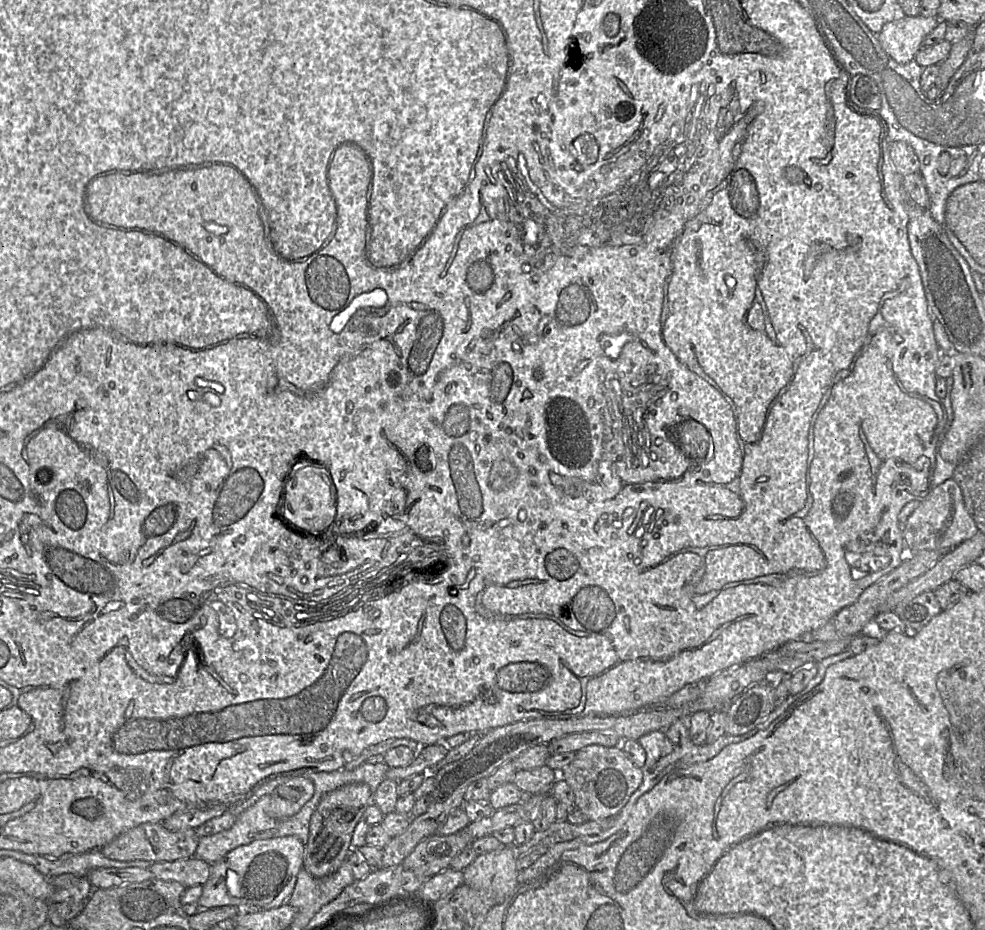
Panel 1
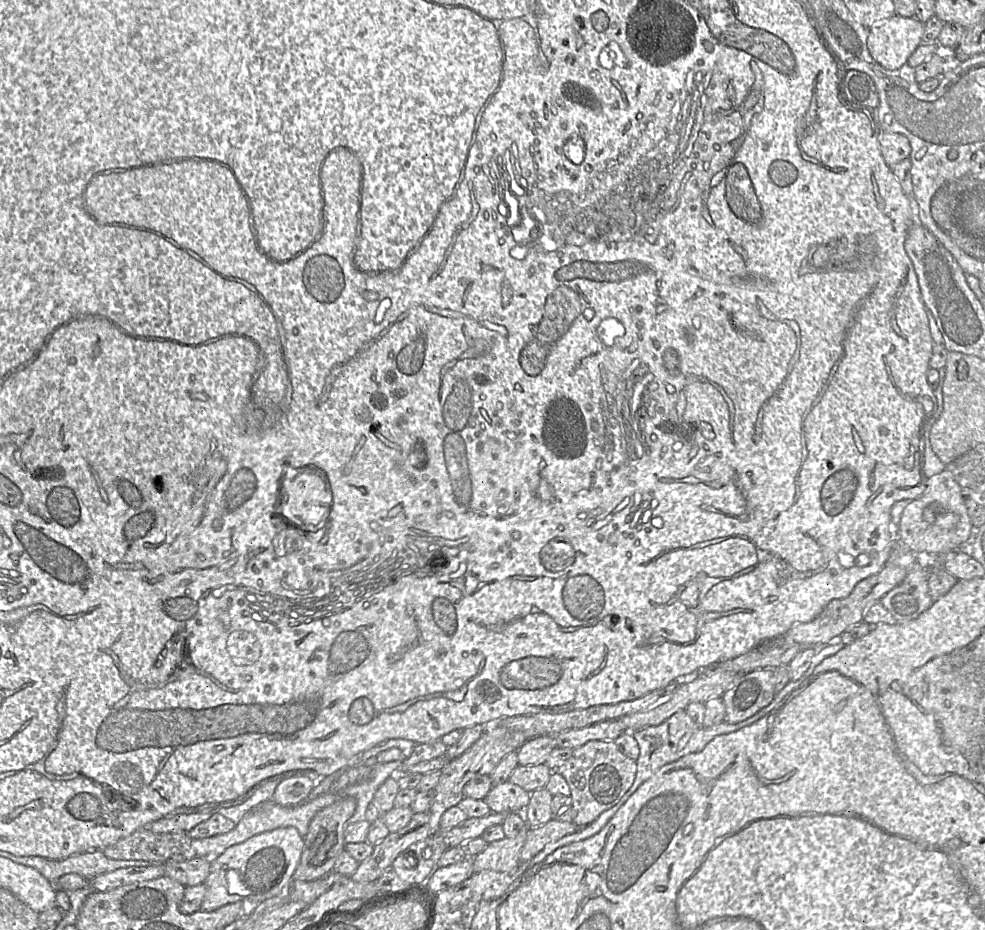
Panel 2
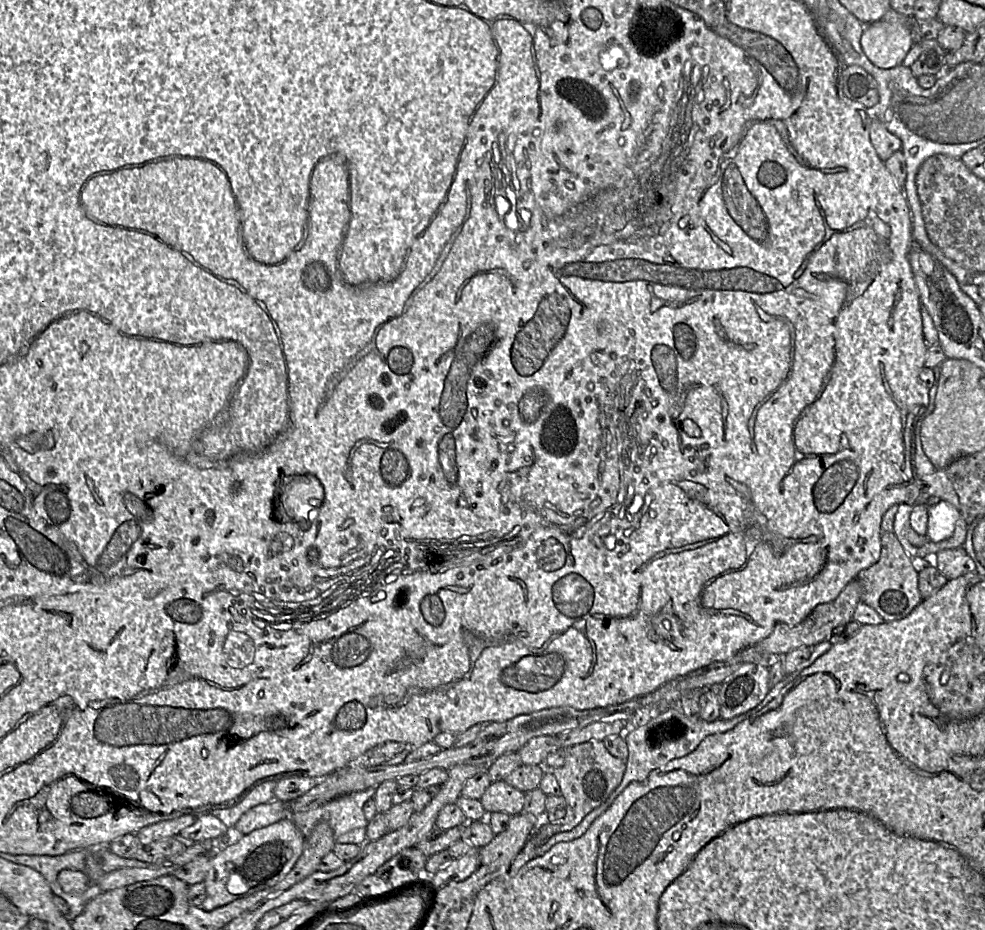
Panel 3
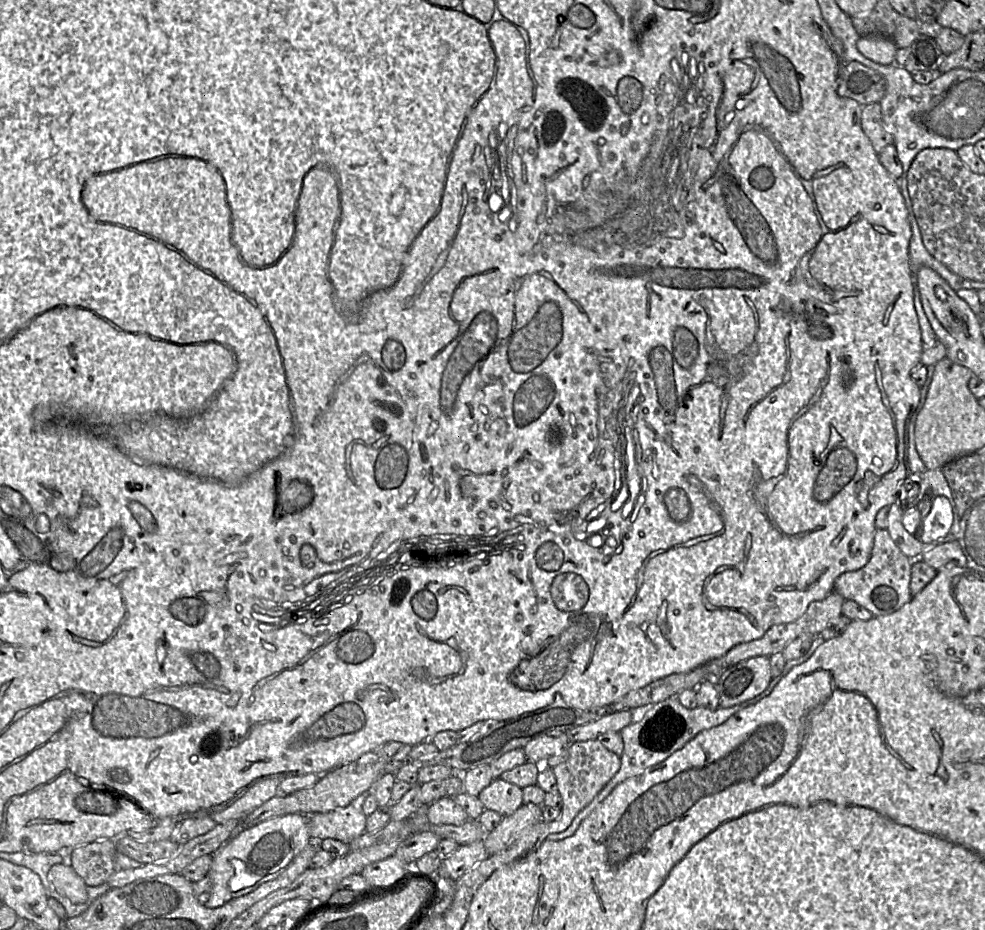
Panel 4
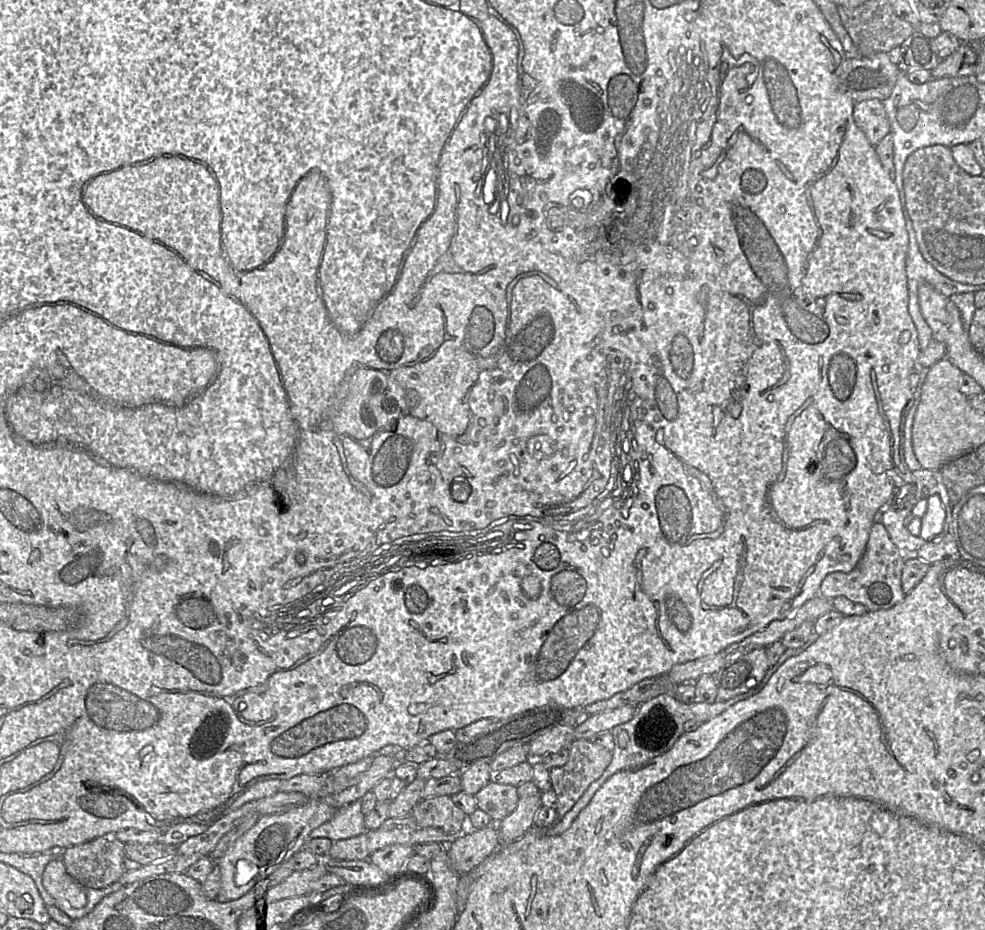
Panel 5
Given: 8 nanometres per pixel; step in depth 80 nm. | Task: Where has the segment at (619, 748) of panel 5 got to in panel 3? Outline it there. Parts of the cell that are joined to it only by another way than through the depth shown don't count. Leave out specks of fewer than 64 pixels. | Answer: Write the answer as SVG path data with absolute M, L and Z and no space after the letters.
M673 705L662 712L651 713L651 715L648 715L647 717L638 717L637 722L624 733L629 753L626 760L626 770L620 785L611 793L605 803L587 814L575 828L554 834L543 845L538 847L536 849L535 858L545 854L559 842L572 841L581 837L588 830L593 821L609 808L615 798L631 782L647 779L651 771L664 766L673 759L681 758L693 752L705 737L729 731L743 720L755 714L756 710L751 710L745 714L736 716L733 719L725 720L719 718L708 722L700 717L687 716L678 705Z

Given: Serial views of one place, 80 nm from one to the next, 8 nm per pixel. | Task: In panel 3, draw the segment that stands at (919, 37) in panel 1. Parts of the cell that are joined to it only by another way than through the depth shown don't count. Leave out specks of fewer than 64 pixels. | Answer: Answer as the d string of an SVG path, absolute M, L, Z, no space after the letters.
M880 20L865 25L860 44L875 66L890 69L902 64L914 39L907 25Z

